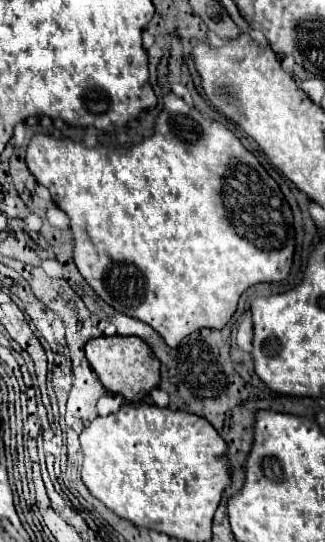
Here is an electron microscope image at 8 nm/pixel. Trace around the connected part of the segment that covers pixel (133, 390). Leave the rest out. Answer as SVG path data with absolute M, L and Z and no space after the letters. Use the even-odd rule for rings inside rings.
M95 337L85 345L85 353L105 389L125 397L129 403L143 401L159 385L159 359L139 337Z

